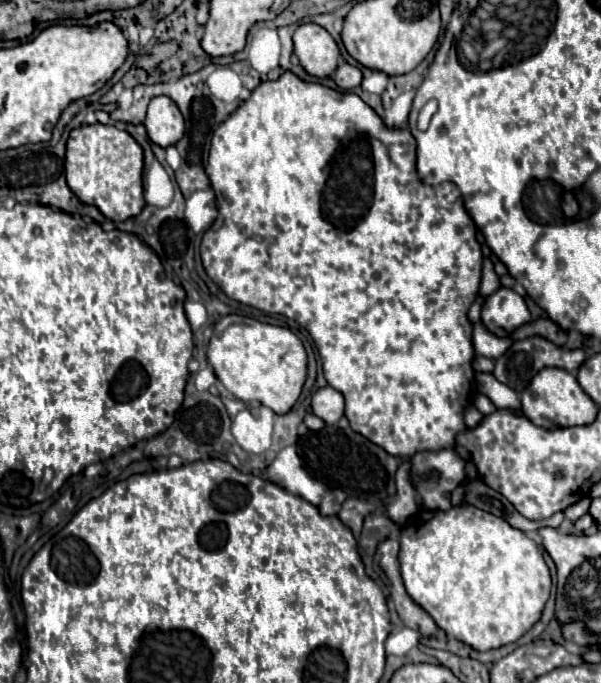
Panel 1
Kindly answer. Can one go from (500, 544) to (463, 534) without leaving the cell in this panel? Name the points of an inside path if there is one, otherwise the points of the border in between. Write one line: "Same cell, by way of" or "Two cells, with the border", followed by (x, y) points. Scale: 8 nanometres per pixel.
Same cell, by way of (472, 527)

